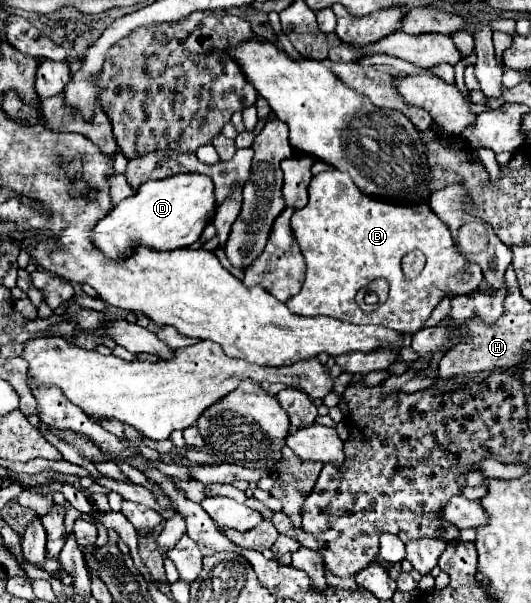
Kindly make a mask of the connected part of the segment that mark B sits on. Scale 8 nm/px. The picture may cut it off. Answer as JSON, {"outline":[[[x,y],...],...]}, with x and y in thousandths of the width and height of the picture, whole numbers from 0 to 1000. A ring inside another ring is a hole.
{"outline":[[[621,280],[588,294],[580,307],[580,323],[584,323],[580,340],[565,350],[554,350],[546,363],[550,386],[561,406],[569,410],[569,423],[576,433],[576,456],[573,456],[569,479],[561,489],[539,499],[539,509],[557,522],[614,522],[614,526],[633,526],[640,532],[655,532],[667,539],[719,539],[750,552],[776,556],[798,542],[817,509],[836,493],[885,486],[900,479],[900,473],[911,463],[904,443],[881,433],[870,420],[863,420],[844,376],[814,353],[806,340],[780,340],[772,347],[772,343],[723,337],[716,330],[701,330],[667,307],[655,287],[644,287],[637,280]],[[780,413],[802,423],[802,443],[783,463],[765,463],[753,446],[753,430],[761,426],[761,420],[772,420]],[[712,459],[723,459],[734,469],[734,489],[727,502],[716,506],[708,516],[685,519],[670,506],[667,489],[674,486],[678,476],[693,473],[701,463],[712,463]]]}

